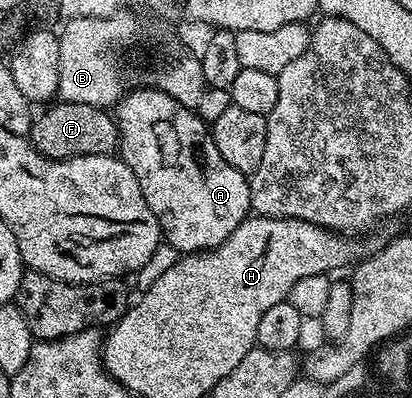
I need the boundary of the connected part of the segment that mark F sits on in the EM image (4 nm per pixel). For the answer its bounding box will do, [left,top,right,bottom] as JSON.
[29,102,119,160]

